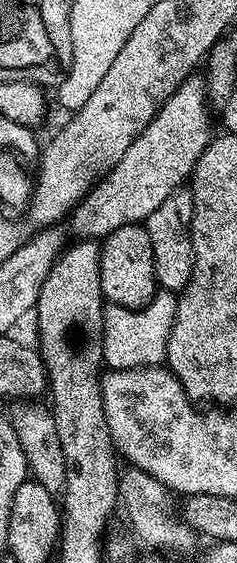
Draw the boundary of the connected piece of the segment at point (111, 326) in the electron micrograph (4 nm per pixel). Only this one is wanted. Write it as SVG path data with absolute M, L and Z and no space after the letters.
M158 289L154 298L138 310L106 305L103 328L99 335L99 354L109 370L137 370L140 366L161 366L165 362L167 340L171 336L177 315L178 295L171 290Z

